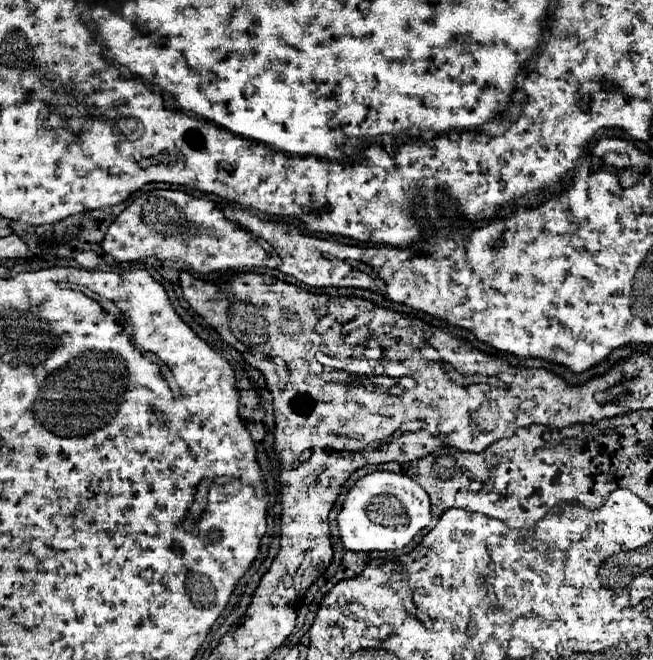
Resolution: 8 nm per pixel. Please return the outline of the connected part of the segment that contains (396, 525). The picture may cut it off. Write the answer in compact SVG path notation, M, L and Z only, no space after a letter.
M372 472L348 492L338 514L338 530L346 550L402 550L432 520L430 498L412 478L394 472Z

